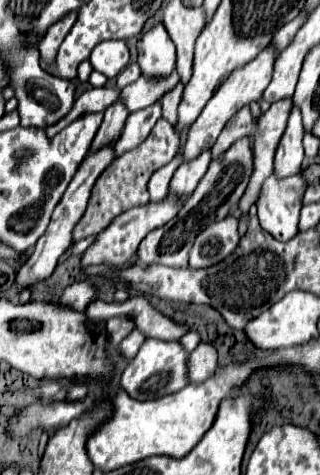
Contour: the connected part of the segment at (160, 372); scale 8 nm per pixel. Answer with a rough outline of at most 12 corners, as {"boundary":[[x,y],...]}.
{"boundary":[[145,340],[121,374],[135,400],[187,386],[187,352]]}

